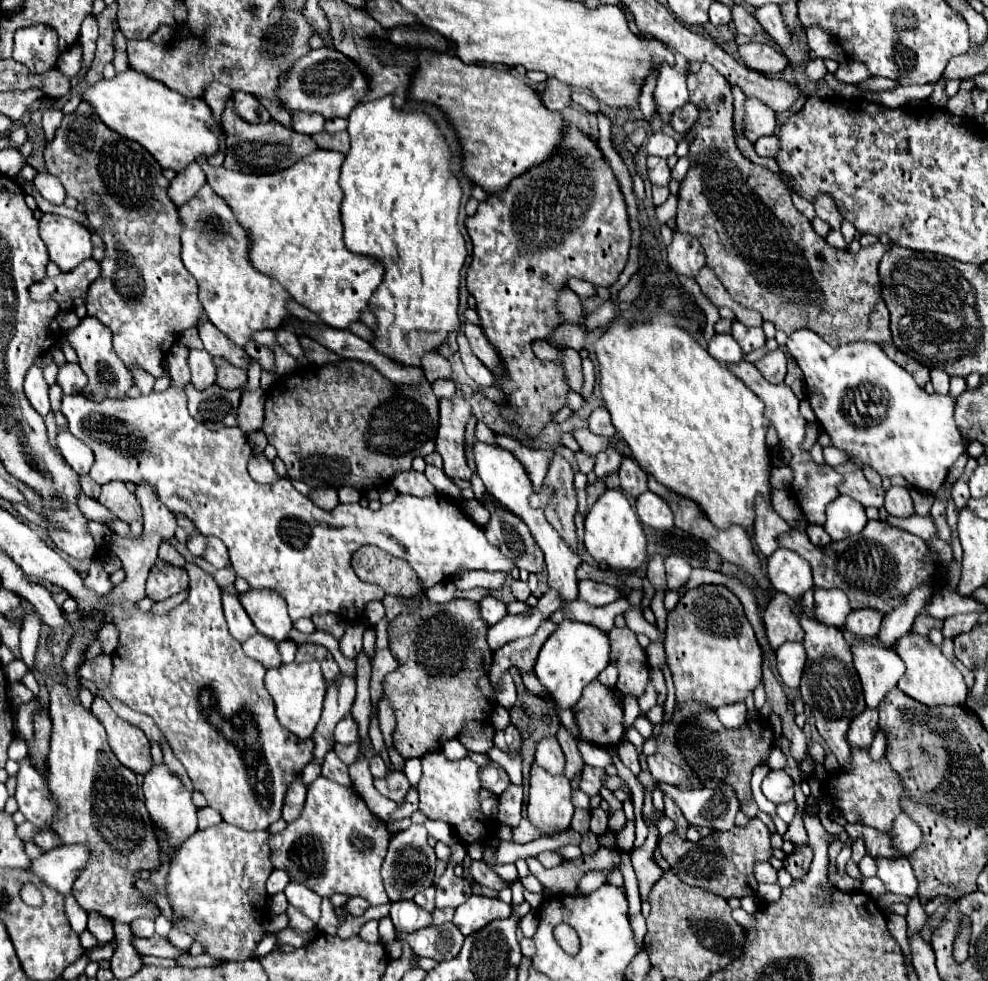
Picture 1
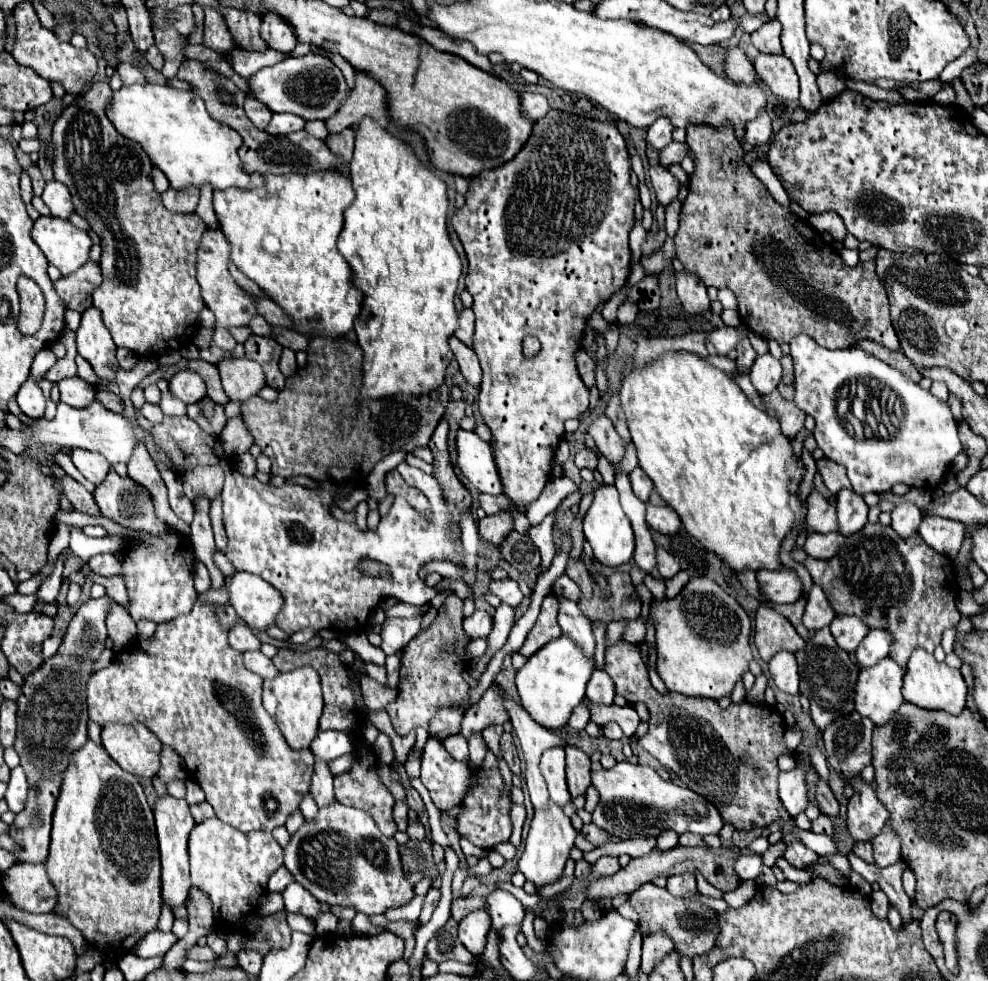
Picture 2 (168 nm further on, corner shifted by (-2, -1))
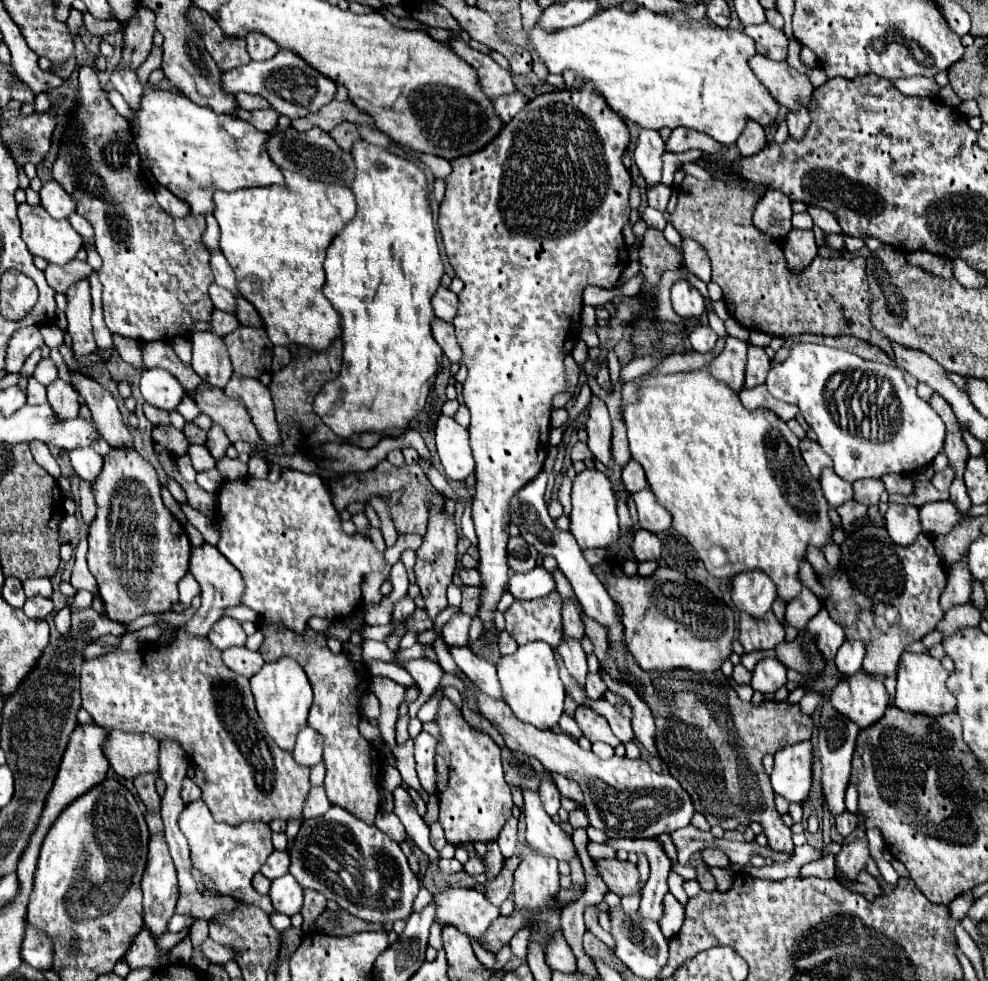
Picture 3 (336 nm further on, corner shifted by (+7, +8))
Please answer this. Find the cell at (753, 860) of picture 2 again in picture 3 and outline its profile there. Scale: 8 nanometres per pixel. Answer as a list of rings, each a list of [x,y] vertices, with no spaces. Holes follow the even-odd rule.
[[[702,849],[700,855],[702,855],[702,861],[710,867],[726,867],[728,865],[728,857],[720,849]]]

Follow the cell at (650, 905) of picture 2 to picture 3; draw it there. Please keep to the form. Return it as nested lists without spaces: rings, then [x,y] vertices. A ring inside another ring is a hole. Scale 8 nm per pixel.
[[[598,859],[598,873],[616,895],[630,895],[638,891],[638,869],[630,861],[620,859]]]

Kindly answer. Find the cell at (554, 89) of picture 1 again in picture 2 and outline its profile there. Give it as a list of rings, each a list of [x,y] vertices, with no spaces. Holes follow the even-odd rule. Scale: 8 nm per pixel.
[[[523,92],[521,94],[521,104],[523,104],[523,112],[527,118],[531,120],[539,120],[543,118],[551,106],[547,102],[547,98],[543,94],[533,94],[533,92]]]

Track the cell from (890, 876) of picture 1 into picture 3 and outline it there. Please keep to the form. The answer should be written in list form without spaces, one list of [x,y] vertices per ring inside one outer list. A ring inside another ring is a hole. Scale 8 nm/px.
[[[844,811],[836,817],[836,829],[842,837],[848,837],[850,833],[858,826],[858,816],[850,811]]]

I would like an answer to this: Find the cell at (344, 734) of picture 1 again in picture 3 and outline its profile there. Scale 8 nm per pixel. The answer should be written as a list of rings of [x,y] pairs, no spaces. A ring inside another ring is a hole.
[[[310,727],[302,729],[292,755],[298,765],[314,767],[316,763],[322,761],[322,735]]]

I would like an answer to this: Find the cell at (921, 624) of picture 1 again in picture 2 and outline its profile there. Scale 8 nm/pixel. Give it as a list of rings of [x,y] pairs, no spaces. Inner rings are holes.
[[[867,524],[841,546],[837,572],[831,570],[829,560],[817,560],[813,556],[807,556],[805,568],[813,582],[823,588],[837,614],[859,616],[869,628],[887,628],[895,636],[891,658],[901,668],[907,666],[915,648],[933,652],[935,646],[941,644],[943,630],[955,626],[961,618],[955,606],[959,586],[953,560],[939,556],[919,534],[903,538],[891,526]],[[827,570],[831,574],[829,580]]]

